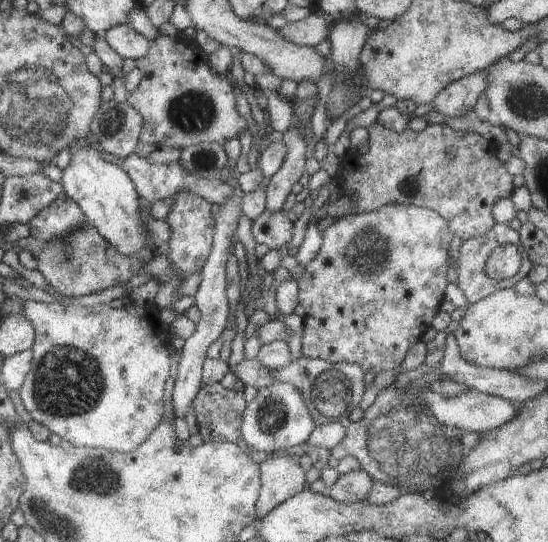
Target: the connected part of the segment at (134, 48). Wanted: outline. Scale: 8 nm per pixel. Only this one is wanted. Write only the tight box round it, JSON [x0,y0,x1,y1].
[104,24,149,61]

